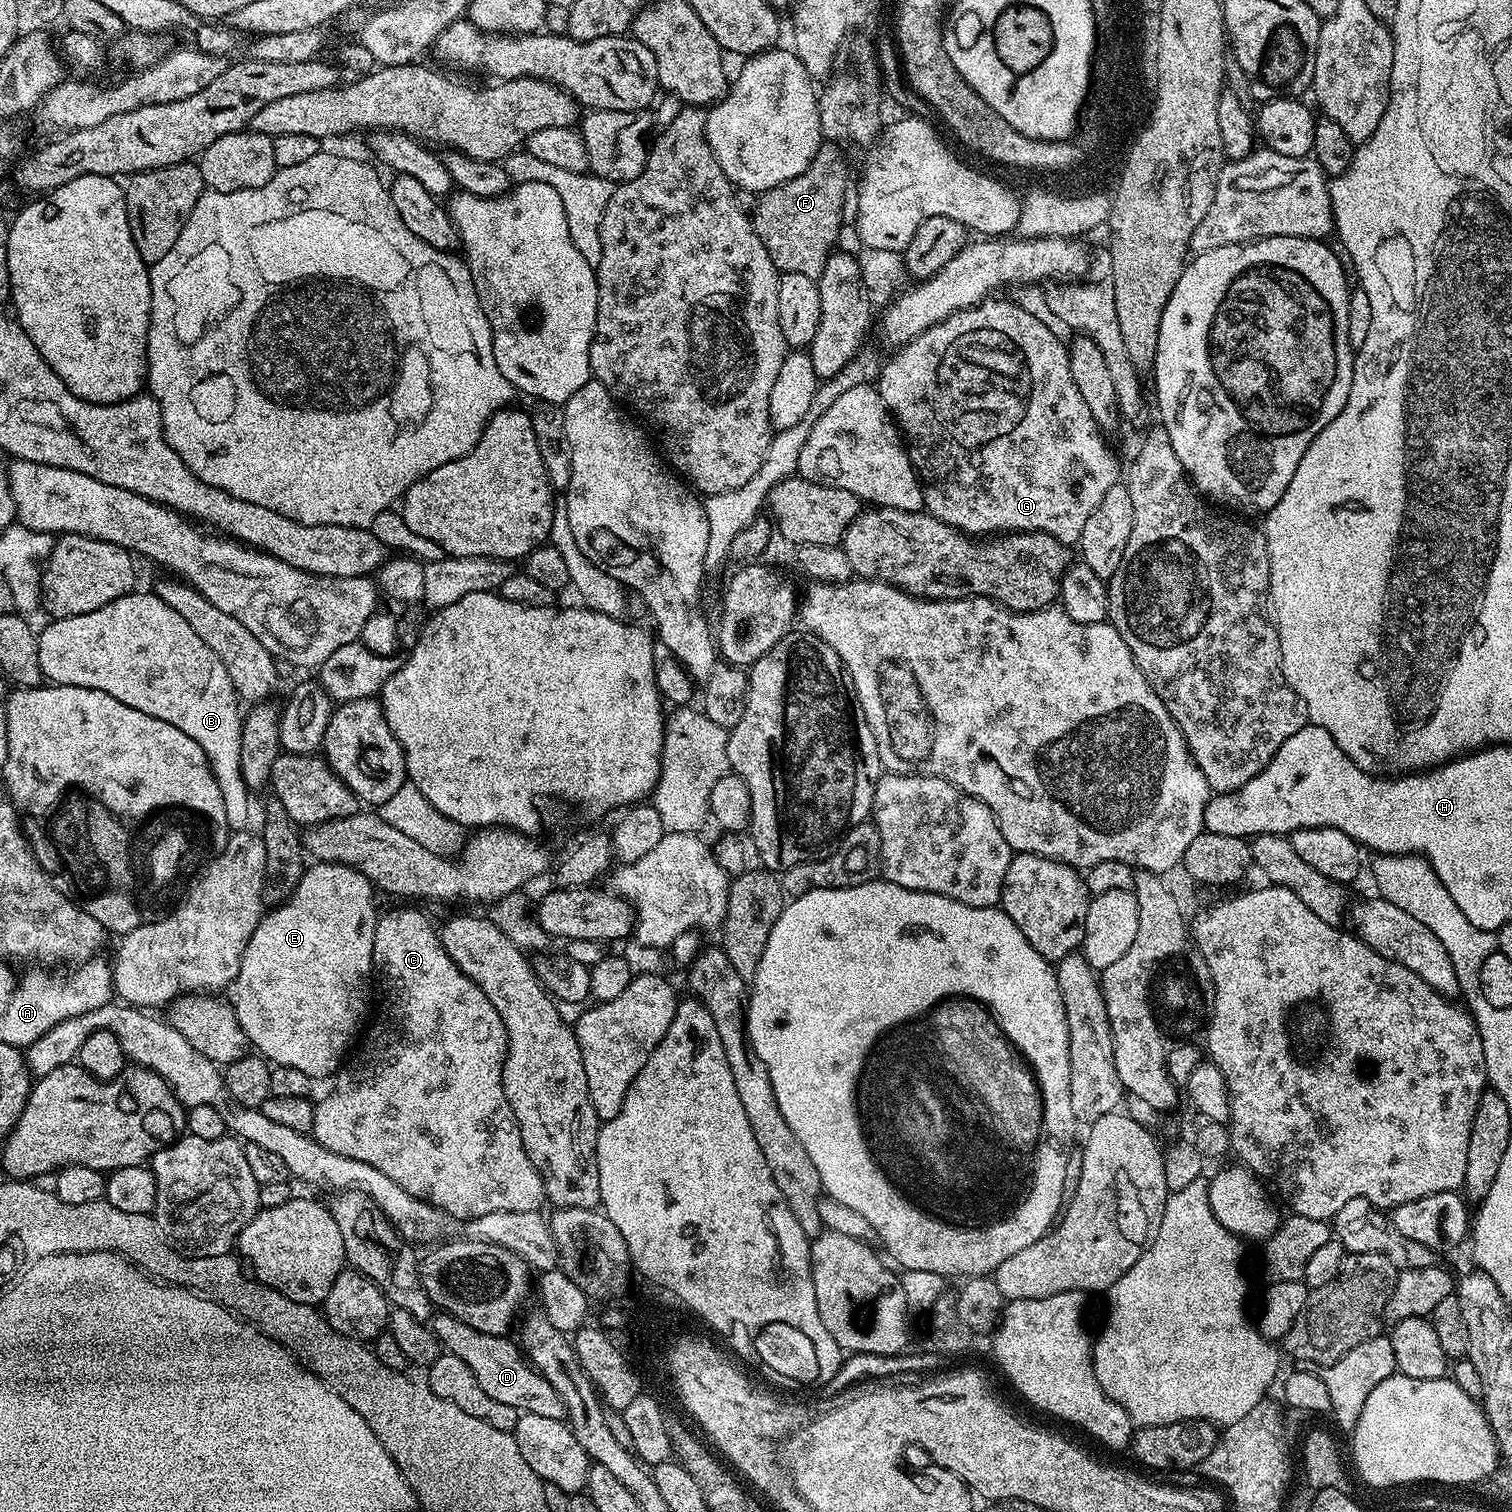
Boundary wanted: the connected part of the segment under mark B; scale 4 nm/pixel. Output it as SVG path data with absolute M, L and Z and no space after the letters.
M129 591L122 598L105 602L101 608L90 608L86 614L49 619L49 624L38 632L38 662L41 663L43 679L54 684L102 690L110 694L110 698L118 698L118 702L126 702L126 706L134 706L134 710L142 710L142 714L162 718L162 722L178 726L182 734L190 734L190 738L194 738L194 742L198 742L208 755L212 776L218 782L218 790L222 790L229 829L247 829L250 790L240 776L244 722L242 704L231 684L230 675L218 656L194 634L193 627L177 611L172 610L154 591L140 591Z

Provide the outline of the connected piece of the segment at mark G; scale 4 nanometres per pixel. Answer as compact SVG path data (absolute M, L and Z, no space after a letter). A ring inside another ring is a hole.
M985 298L979 304L975 304L973 308L964 308L960 312L956 312L952 316L946 317L942 322L938 322L934 326L930 326L922 334L918 334L909 344L901 344L895 349L896 352L888 361L883 361L882 367L878 372L878 387L880 389L880 397L886 402L889 412L892 413L897 425L902 429L902 435L906 441L908 457L911 458L912 464L916 468L916 474L920 478L920 483L924 485L924 508L928 515L938 518L942 522L946 522L951 528L957 528L959 532L967 532L969 536L977 538L987 537L989 534L1003 534L1005 532L1045 532L1054 538L1058 538L1058 542L1069 546L1076 546L1080 543L1080 535L1086 526L1086 522L1090 518L1090 514L1094 514L1094 510L1098 507L1098 502L1102 502L1102 497L1106 494L1106 490L1110 490L1110 486L1118 483L1122 476L1122 464L1116 461L1114 453L1108 449L1108 444L1105 437L1102 435L1092 417L1087 414L1079 414L1072 409L1072 400L1074 404L1074 389L1072 387L1072 379L1070 378L1070 362L1068 361L1068 350L1063 342L1059 341L1054 334L1050 334L1049 330L1028 314L1018 302L1012 304L1008 300L996 300L1000 298Z

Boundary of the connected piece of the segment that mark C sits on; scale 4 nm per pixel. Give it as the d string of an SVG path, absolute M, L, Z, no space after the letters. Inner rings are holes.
M392 908L381 915L374 930L374 954L372 955L374 976L378 988L384 991L384 1001L380 1004L380 1013L368 1032L364 1041L359 1041L355 1049L356 1057L349 1059L344 1067L335 1073L336 1085L329 1096L324 1096L314 1107L314 1122L310 1133L326 1150L334 1154L342 1154L354 1158L358 1162L366 1162L374 1166L374 1170L382 1170L386 1178L390 1178L406 1194L424 1201L433 1209L441 1208L449 1212L459 1222L467 1222L482 1214L494 1214L494 1210L530 1210L537 1211L545 1203L544 1183L536 1172L536 1167L526 1154L526 1146L522 1146L522 1134L518 1130L518 1122L514 1118L514 1110L510 1110L510 1102L506 1102L506 1094L502 1086L502 1070L504 1059L508 1053L506 1030L502 1026L502 1018L498 1018L498 1010L482 994L482 990L468 975L460 969L446 952L440 941L437 929L416 908Z

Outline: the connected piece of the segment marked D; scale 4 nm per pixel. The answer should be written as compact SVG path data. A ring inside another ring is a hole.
M443 1310L433 1315L430 1327L440 1340L440 1347L444 1352L454 1353L462 1358L462 1362L466 1362L466 1366L470 1366L470 1370L474 1370L474 1378L478 1378L482 1390L486 1390L490 1398L506 1402L506 1406L514 1406L521 1414L529 1412L545 1418L565 1419L564 1403L562 1398L558 1398L558 1390L554 1390L554 1386L550 1386L550 1382L542 1378L540 1371L533 1368L515 1339L474 1330L474 1326Z

